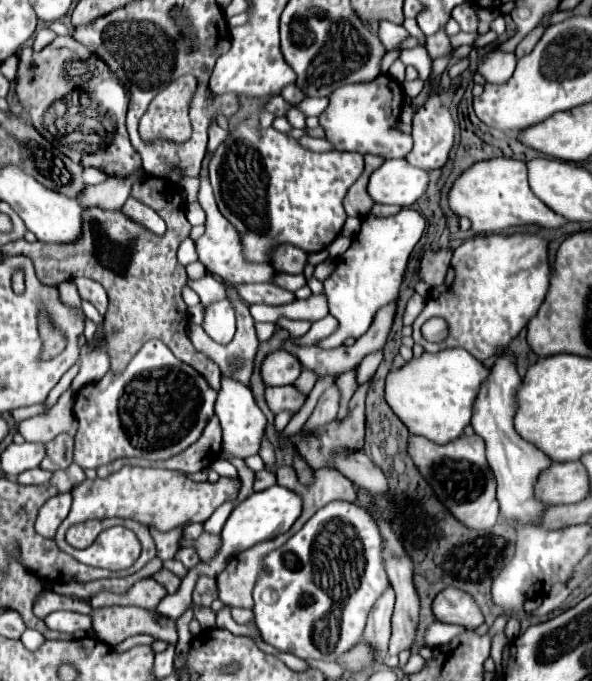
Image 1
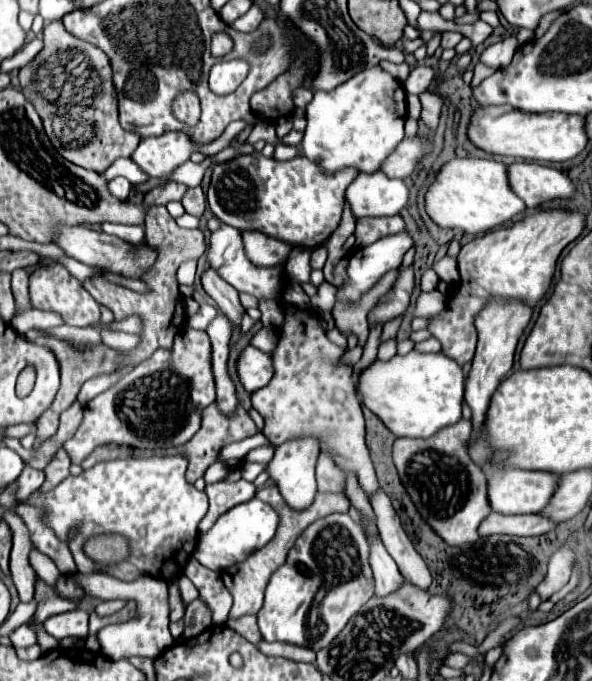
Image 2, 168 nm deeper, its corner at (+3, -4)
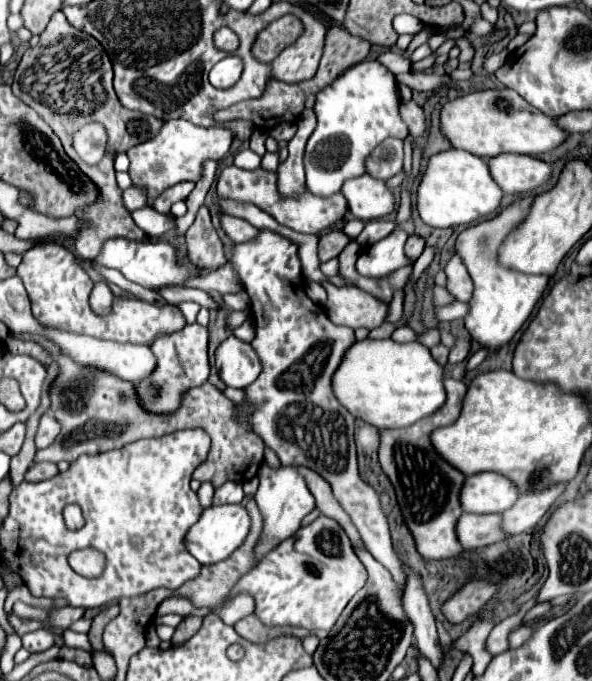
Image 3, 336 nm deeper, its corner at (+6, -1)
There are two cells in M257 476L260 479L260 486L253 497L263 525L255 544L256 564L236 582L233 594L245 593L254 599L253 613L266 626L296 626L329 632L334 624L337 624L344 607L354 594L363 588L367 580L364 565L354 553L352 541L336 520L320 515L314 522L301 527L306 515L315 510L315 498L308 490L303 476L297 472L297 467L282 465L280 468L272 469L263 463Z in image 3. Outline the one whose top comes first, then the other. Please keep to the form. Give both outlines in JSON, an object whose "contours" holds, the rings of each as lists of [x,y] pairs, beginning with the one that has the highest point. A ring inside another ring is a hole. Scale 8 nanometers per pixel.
{"contours":[[[[263,463],[257,476],[260,486],[253,497],[263,521],[259,539],[255,544],[255,561],[259,563],[282,541],[298,532],[306,515],[315,510],[315,498],[295,466],[282,465],[280,468],[272,469]]],[[[320,515],[314,522],[300,527],[294,536],[282,541],[277,548],[264,556],[261,562],[254,564],[253,569],[250,569],[240,578],[240,581],[236,582],[233,594],[245,593],[254,599],[253,613],[266,626],[296,626],[307,630],[329,632],[334,624],[337,624],[344,607],[354,594],[363,588],[367,580],[367,572],[354,553],[353,547],[352,541],[336,520]]]]}

